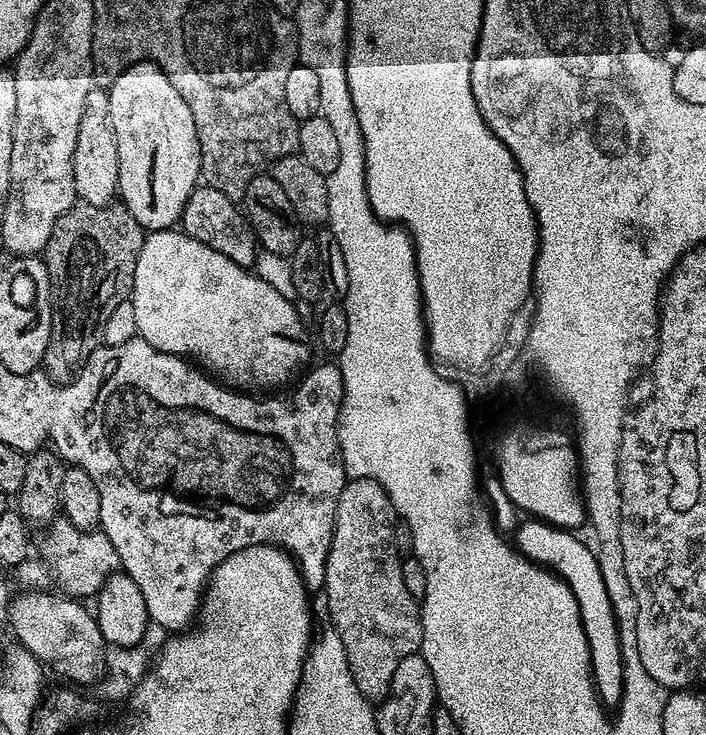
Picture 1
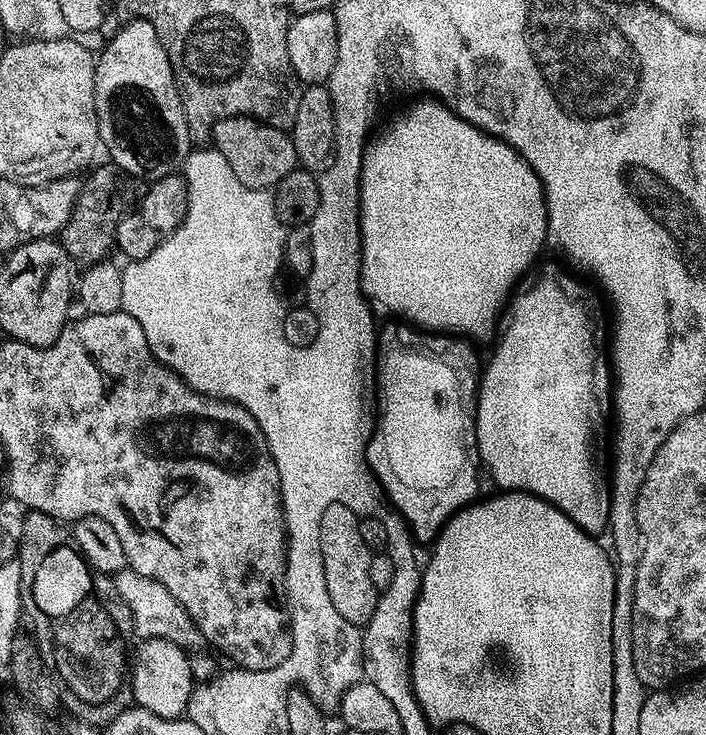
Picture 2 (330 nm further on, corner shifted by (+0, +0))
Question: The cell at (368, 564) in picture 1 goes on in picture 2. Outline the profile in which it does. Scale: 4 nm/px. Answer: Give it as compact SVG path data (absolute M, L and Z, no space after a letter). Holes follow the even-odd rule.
M334 502L326 506L322 513L322 566L326 574L326 590L328 596L334 598L334 606L338 606L338 614L346 618L346 622L357 626L367 626L376 614L378 589L370 582L370 562L374 555L371 548L362 542L360 529L361 517L356 515L342 502Z

